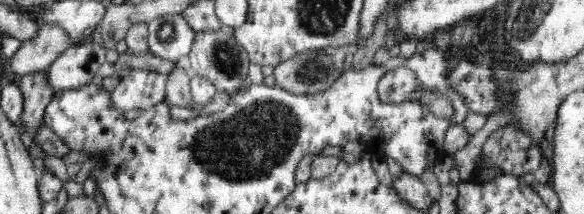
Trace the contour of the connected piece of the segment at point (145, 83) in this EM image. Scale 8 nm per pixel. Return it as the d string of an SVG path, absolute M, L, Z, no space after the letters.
M133 68L113 91L108 92L106 105L120 115L127 111L149 111L166 98L167 81L166 74Z

